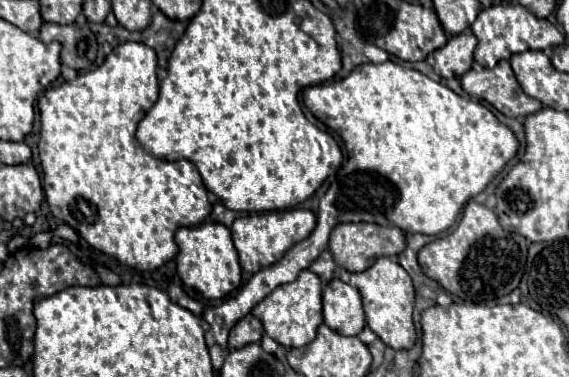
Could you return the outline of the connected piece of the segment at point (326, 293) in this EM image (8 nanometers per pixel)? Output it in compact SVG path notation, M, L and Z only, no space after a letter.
M331 280L323 290L323 322L339 334L357 336L365 328L359 290L341 280Z

